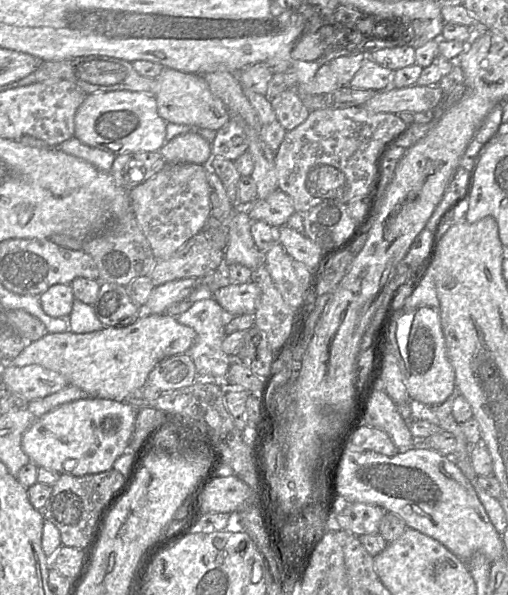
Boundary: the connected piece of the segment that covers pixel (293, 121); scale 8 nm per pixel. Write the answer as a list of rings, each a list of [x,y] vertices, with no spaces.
[[[287,88],[272,98],[271,105],[279,123],[286,131],[291,131],[301,125],[310,113],[303,103],[303,97],[294,88]]]

